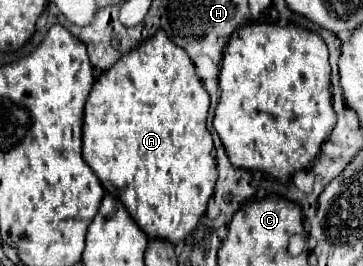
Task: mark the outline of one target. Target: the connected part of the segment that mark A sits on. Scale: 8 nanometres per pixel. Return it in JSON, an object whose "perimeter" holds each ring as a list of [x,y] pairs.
{"perimeter":[[[162,28],[124,54],[90,90],[84,108],[82,156],[102,186],[128,208],[130,216],[148,236],[160,236],[178,244],[194,232],[206,212],[206,202],[216,184],[214,144],[206,128],[208,106],[208,92],[196,76],[192,60]]]}

